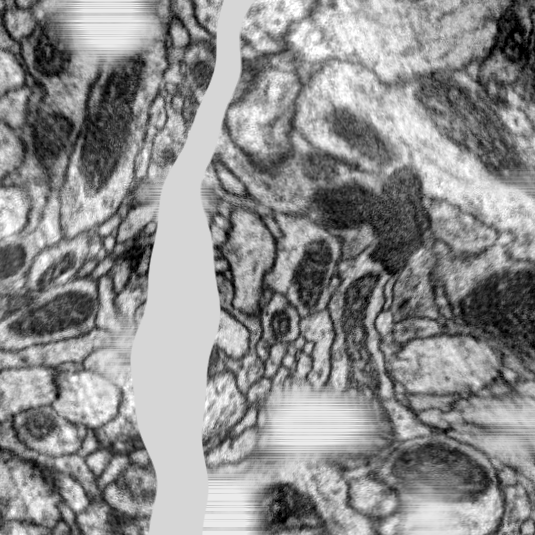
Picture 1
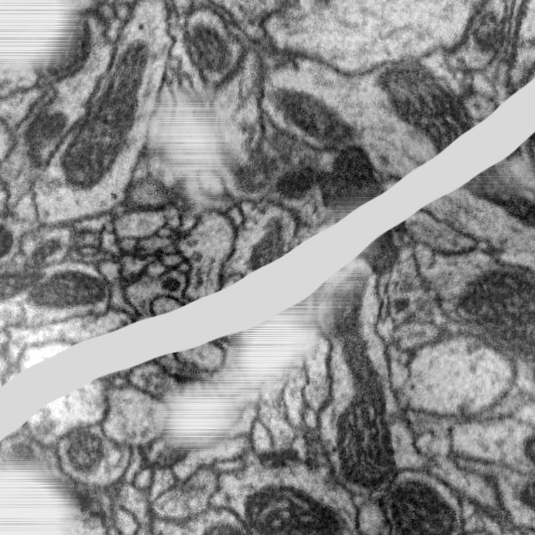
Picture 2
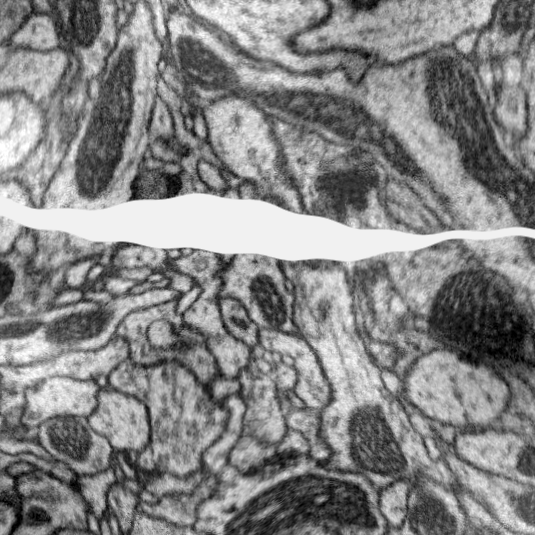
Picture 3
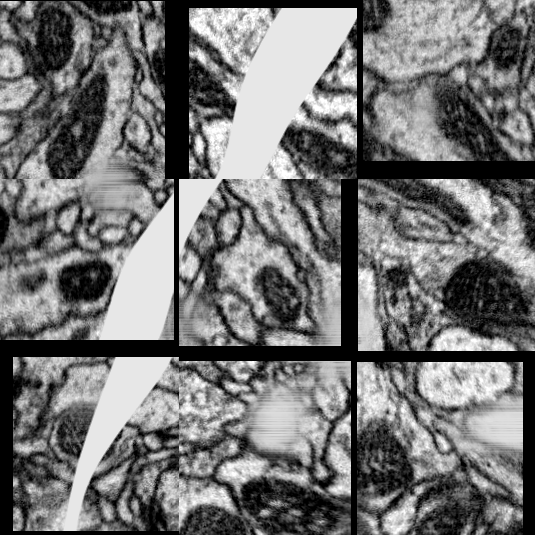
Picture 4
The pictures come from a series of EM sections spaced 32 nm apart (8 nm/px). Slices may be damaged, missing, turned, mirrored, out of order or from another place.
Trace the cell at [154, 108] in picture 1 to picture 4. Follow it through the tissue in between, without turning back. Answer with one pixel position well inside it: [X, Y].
[137, 131]

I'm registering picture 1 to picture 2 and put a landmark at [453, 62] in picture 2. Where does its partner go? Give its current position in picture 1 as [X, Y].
[485, 80]

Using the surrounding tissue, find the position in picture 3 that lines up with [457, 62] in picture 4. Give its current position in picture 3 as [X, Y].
[460, 35]

